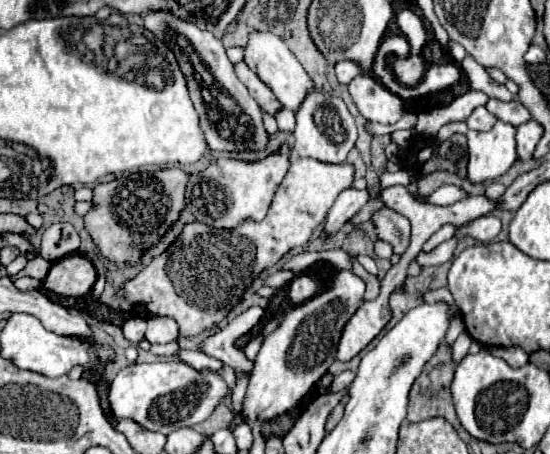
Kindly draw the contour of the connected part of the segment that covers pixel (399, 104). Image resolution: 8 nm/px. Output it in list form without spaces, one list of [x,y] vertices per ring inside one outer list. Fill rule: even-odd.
[[[359,75],[349,83],[349,93],[359,109],[359,113],[367,121],[377,123],[397,123],[403,113],[405,105],[403,99],[385,89],[385,85],[377,83],[369,75]]]

